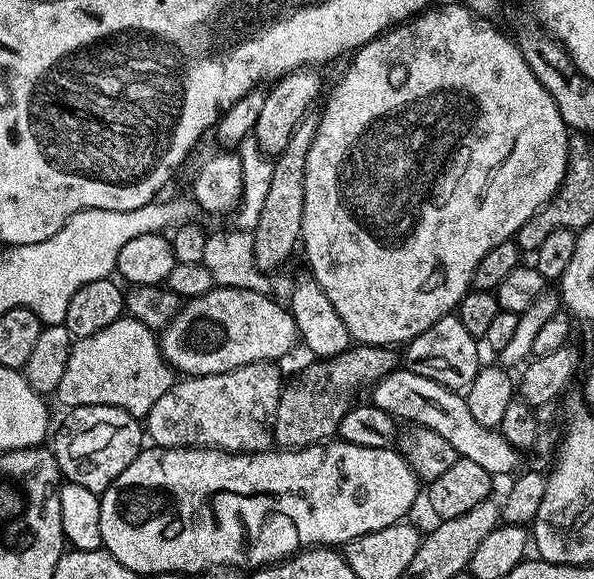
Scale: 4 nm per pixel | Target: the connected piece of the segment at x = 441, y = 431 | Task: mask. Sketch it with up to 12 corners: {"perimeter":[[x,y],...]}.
{"perimeter":[[399,367],[373,402],[436,431],[492,477],[518,459],[498,429],[463,394]]}

